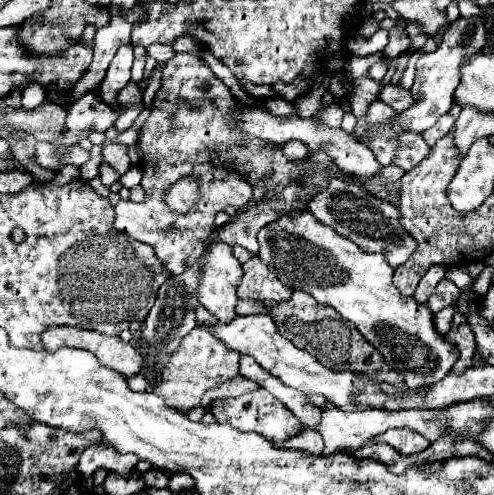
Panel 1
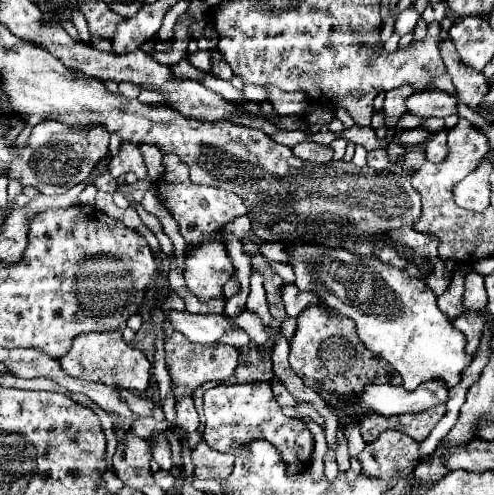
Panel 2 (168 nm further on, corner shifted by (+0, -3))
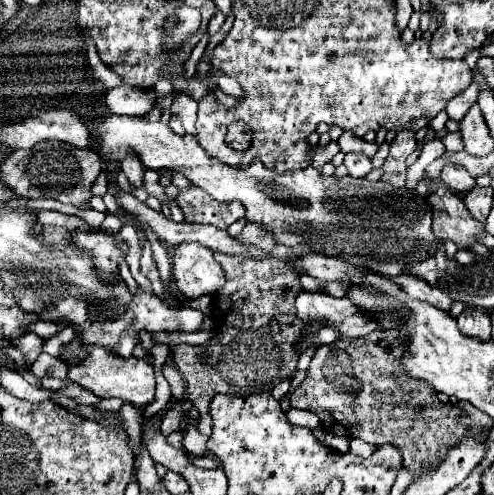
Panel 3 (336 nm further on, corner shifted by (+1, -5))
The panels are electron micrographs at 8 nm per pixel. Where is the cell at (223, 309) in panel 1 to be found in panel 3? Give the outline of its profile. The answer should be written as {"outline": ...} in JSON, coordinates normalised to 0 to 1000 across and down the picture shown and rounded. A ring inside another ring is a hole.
{"outline":[[[372,491],[352,503],[348,560],[356,584],[381,604],[437,596],[457,568],[433,511],[405,491]]]}

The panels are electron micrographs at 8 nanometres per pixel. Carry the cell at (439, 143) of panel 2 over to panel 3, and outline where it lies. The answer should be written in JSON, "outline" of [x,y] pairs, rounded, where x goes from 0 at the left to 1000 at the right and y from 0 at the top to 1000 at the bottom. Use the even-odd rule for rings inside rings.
{"outline":[[[919,329],[899,333],[891,362],[923,390],[943,390],[964,374],[964,366],[951,358],[951,349],[939,337],[935,333],[919,333]]]}

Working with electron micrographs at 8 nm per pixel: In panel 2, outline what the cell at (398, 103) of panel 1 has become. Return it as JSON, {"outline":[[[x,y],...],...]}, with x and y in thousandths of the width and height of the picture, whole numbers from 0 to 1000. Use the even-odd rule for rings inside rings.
{"outline":[[[860,184],[852,192],[832,192],[820,212],[828,228],[848,236],[909,236],[925,228],[925,200],[905,184]]]}

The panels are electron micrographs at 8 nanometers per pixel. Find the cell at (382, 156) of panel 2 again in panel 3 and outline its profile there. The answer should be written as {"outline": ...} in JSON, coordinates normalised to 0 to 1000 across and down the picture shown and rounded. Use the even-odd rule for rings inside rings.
{"outline":[[[700,309],[696,333],[713,358],[741,358],[753,345],[753,317],[737,309]]]}

